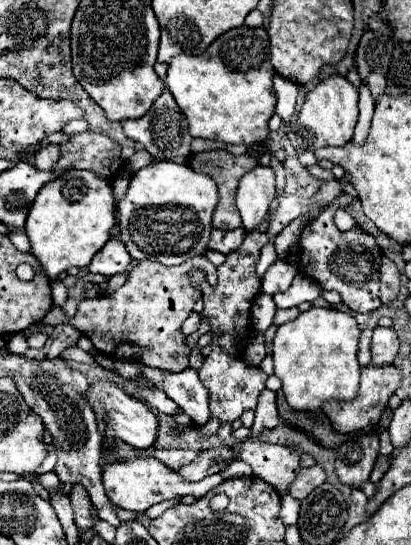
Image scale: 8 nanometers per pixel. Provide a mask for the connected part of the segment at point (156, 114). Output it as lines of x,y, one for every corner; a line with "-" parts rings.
165,89
163,95
153,103
153,107
135,121
123,121
123,131
127,137
131,137
135,143
139,143
143,149
147,149
153,157
165,157
165,159
173,159
173,157
187,157
189,145
191,145
191,135
187,131
187,119
181,113
181,109
177,107
173,95

